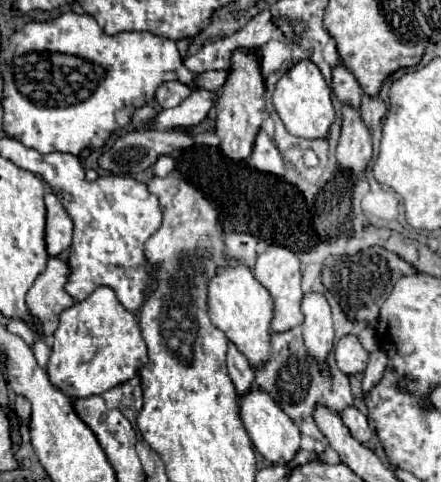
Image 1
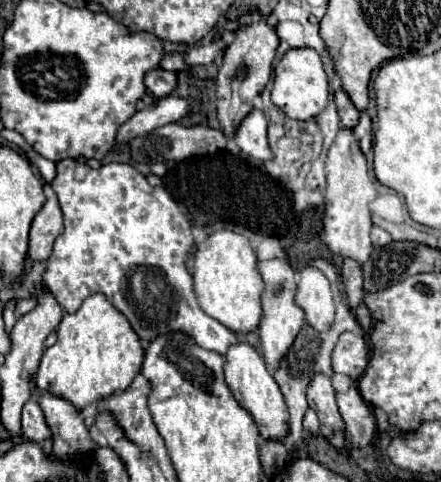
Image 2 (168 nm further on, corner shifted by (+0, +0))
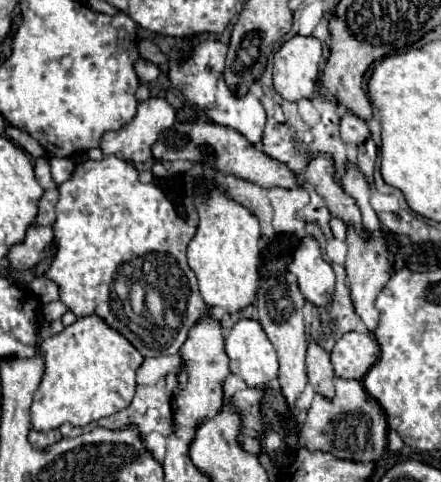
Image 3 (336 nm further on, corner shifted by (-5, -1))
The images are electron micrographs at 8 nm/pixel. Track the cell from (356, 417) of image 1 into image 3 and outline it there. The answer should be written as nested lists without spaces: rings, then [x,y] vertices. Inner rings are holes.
[[[334,377],[336,395],[334,399],[322,399],[322,395],[314,397],[314,403],[306,415],[302,425],[300,441],[310,449],[330,451],[334,457],[350,459],[350,461],[378,461],[386,449],[386,413],[382,411],[380,403],[366,395],[366,389],[360,381],[338,379]]]

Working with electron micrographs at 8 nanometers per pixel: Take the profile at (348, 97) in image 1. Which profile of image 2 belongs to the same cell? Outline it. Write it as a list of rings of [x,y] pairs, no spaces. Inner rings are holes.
[[[339,90],[339,92],[335,94],[335,106],[337,106],[337,114],[339,114],[339,118],[341,118],[341,122],[343,122],[345,128],[357,126],[359,110],[351,104],[349,96],[347,96],[343,90]]]

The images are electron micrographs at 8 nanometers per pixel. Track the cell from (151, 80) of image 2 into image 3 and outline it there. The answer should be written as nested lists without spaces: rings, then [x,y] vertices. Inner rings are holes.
[[[140,59],[136,63],[136,75],[140,77],[142,83],[152,83],[152,81],[156,81],[160,77],[160,69],[154,63]]]

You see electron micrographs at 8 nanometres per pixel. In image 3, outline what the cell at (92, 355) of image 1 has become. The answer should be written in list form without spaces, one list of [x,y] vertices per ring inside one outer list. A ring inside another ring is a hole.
[[[96,313],[78,319],[54,337],[46,337],[42,353],[46,357],[46,371],[30,407],[32,429],[50,431],[66,421],[82,427],[132,403],[136,391],[134,373],[144,357],[124,335],[112,329]]]

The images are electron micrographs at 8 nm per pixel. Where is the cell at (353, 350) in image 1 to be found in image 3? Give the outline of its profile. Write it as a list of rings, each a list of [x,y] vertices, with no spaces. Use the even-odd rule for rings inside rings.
[[[346,333],[330,353],[336,377],[360,381],[378,359],[378,343],[368,333]]]

